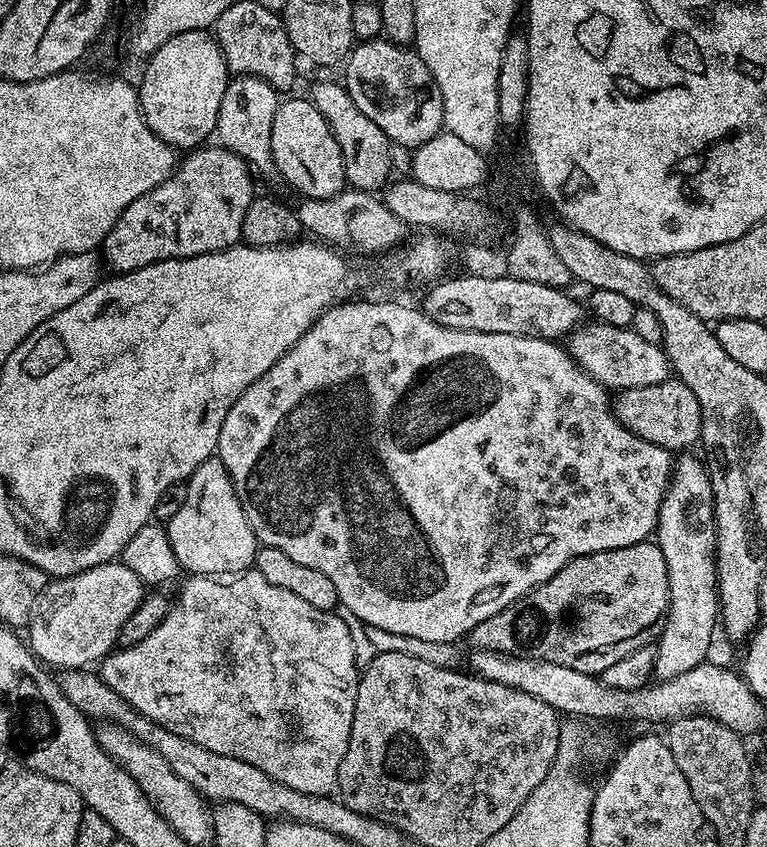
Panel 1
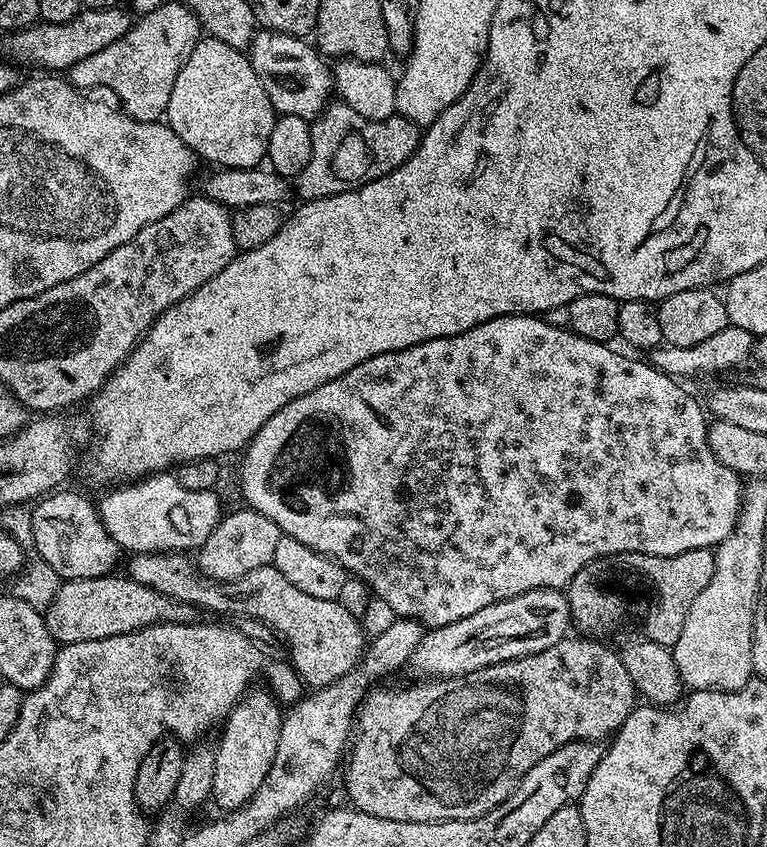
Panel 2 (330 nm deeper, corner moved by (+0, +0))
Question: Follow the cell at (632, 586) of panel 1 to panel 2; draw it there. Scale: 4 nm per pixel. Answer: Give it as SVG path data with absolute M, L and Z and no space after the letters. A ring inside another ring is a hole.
M699 548L673 556L655 556L654 554L638 554L637 552L619 552L613 556L604 556L600 560L591 560L586 567L578 570L566 589L568 605L572 611L571 623L581 628L581 633L592 638L603 637L603 632L620 624L624 616L632 624L641 628L643 639L652 640L656 644L671 646L678 642L682 634L682 626L686 626L686 618L690 614L690 606L694 606L694 598L706 590L710 578L714 574L716 553L710 548Z

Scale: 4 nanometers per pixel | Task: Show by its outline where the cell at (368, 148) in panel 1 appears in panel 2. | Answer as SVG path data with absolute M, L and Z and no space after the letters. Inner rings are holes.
M260 30L247 47L246 55L279 115L297 116L311 122L328 107L334 92L334 72L324 65L325 57L307 39Z

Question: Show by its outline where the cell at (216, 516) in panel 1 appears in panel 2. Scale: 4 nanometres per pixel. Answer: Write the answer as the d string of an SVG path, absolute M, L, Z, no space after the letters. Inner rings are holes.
M153 474L144 477L143 480L125 483L123 486L116 486L104 501L99 501L98 511L100 521L106 526L110 538L120 544L121 549L129 553L137 552L183 552L191 553L198 550L210 538L214 526L220 521L222 509L220 500L216 497L215 491L199 492L198 490L186 490L176 481L172 474Z

